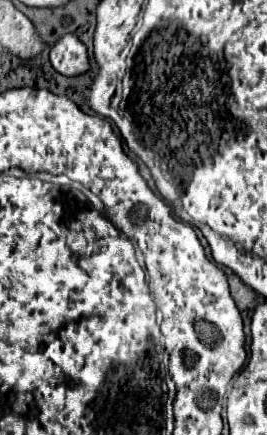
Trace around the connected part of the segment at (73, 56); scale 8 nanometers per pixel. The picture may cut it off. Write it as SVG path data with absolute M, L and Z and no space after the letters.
M65 34L53 48L51 48L51 64L63 76L81 76L89 72L89 56L83 42L73 36Z

